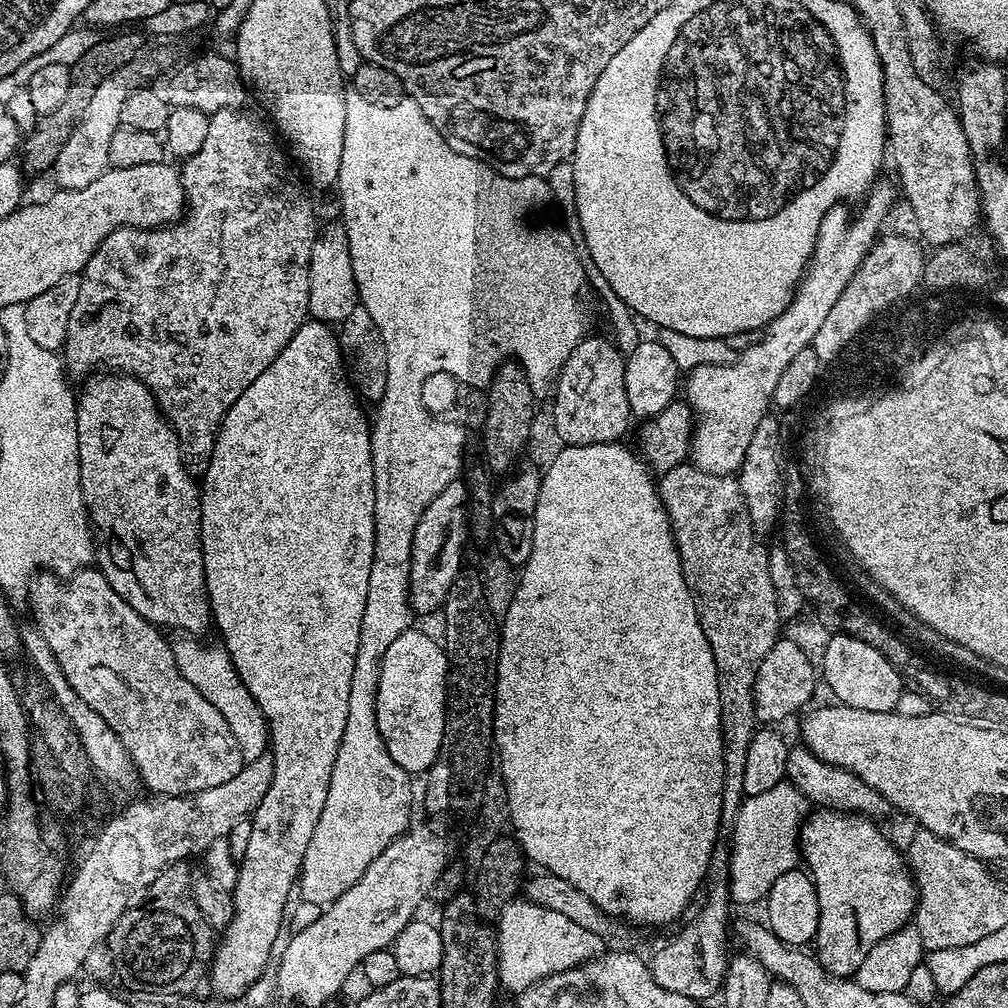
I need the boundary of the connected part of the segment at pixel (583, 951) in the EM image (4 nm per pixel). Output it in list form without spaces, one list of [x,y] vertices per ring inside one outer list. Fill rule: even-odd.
[[[523,898],[509,902],[500,911],[499,924],[500,929],[497,927],[494,932],[498,953],[498,980],[512,994],[519,994],[531,984],[553,976],[556,972],[577,968],[584,961],[593,959],[602,948],[599,938],[582,930],[582,926],[574,926],[570,918],[562,918],[562,914],[546,910]]]

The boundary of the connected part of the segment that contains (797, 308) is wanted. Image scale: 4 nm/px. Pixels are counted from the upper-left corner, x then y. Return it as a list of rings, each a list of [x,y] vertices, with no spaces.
[[[883,182],[873,184],[862,203],[860,213],[852,221],[848,221],[844,206],[831,208],[822,218],[816,235],[816,249],[808,261],[804,279],[797,284],[786,310],[763,329],[764,337],[757,344],[741,351],[729,365],[700,365],[687,373],[686,403],[694,417],[690,460],[697,468],[709,468],[731,476],[745,467],[748,447],[756,436],[756,427],[759,424],[761,427],[769,415],[774,386],[778,386],[782,370],[790,366],[794,354],[811,345],[826,314],[830,314],[834,302],[838,302],[838,294],[846,290],[865,254],[881,235],[880,227],[892,208],[891,186]]]

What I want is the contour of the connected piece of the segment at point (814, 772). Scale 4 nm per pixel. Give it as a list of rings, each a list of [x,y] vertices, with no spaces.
[[[789,747],[786,776],[800,792],[808,797],[813,805],[838,812],[851,812],[865,818],[881,818],[880,816],[884,818],[889,815],[888,799],[882,794],[878,794],[878,790],[874,790],[874,786],[866,786],[866,782],[862,782],[862,778],[858,778],[850,770],[839,768],[818,758],[809,748]]]

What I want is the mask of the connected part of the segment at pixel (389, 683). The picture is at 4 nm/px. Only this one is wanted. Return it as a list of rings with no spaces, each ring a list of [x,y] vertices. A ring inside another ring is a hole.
[[[409,626],[405,632],[398,634],[394,642],[390,642],[390,650],[382,658],[378,690],[376,691],[376,725],[378,734],[382,734],[382,742],[402,766],[402,770],[409,774],[427,773],[428,767],[438,758],[438,750],[444,733],[444,719],[448,709],[448,659],[444,653],[441,641],[424,632],[419,632],[416,626]]]

